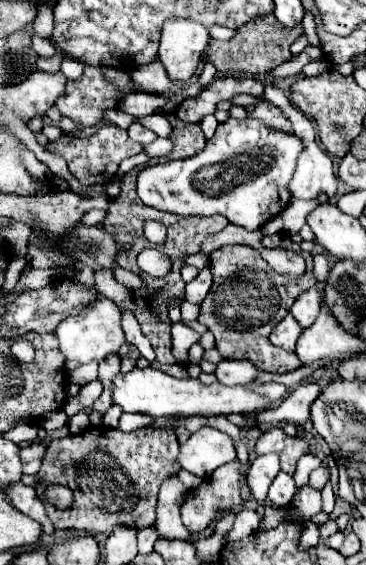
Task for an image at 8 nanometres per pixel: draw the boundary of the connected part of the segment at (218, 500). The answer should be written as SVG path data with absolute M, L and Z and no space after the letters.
M240 460L228 462L228 464L220 466L220 468L216 468L214 474L210 478L206 478L196 490L190 490L186 494L186 500L184 500L182 508L180 508L180 514L182 514L184 526L188 528L190 534L204 532L210 526L210 522L216 518L218 510L240 510L244 506L244 500L240 496L240 478L242 478L240 470L242 470Z

